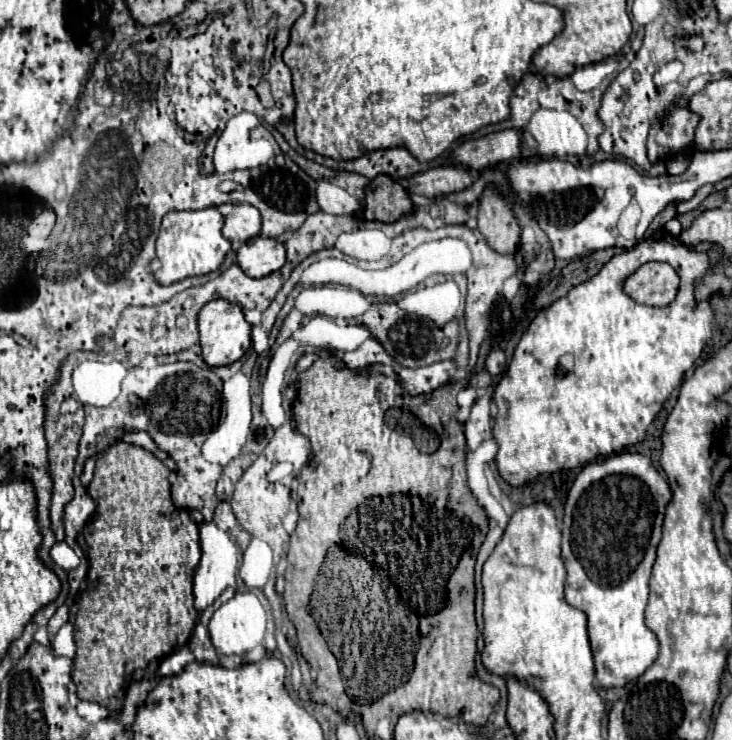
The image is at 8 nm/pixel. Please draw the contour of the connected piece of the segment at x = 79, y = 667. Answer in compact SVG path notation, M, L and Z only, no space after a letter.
M116 442L114 446L110 446L106 452L100 454L100 458L96 460L96 470L94 470L94 478L88 486L88 494L92 496L92 500L96 502L96 512L90 518L90 522L84 526L82 536L86 546L90 546L88 550L88 562L90 562L90 570L88 570L88 582L86 582L86 590L80 596L78 602L78 614L76 614L76 622L74 622L74 642L76 642L76 656L74 656L74 672L72 672L72 680L78 688L78 698L80 700L88 700L88 702L96 702L104 708L108 708L110 712L120 712L124 706L124 698L128 692L128 686L136 680L142 680L144 676L150 676L156 672L158 664L162 658L166 658L168 654L172 654L174 650L178 650L180 646L188 644L190 636L192 636L192 628L198 620L198 612L194 608L194 594L192 594L192 576L194 570L198 566L200 560L200 534L198 534L198 524L190 518L188 510L178 510L172 500L170 500L170 482L168 482L170 470L150 452L146 452L140 446L132 446L126 442Z

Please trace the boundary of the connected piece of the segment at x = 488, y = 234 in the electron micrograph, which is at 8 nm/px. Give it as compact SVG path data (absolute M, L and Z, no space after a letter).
M486 188L480 198L478 210L478 228L488 242L500 254L516 252L520 242L520 226L510 210L506 198L498 196L492 188Z

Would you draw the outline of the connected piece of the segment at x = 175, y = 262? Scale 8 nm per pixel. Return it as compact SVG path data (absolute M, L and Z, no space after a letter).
M204 208L194 212L168 212L162 220L162 228L156 240L156 254L160 260L160 270L154 272L160 284L172 284L188 276L202 276L214 272L224 262L232 242L222 236L224 216L218 208Z

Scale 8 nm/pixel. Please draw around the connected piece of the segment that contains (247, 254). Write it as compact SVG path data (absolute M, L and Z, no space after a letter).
M252 238L244 242L238 252L238 266L252 278L264 278L280 270L286 262L284 244L274 238Z

